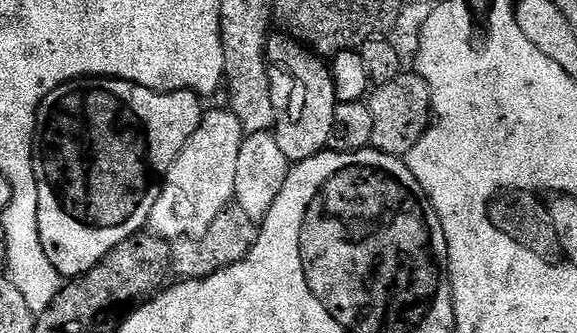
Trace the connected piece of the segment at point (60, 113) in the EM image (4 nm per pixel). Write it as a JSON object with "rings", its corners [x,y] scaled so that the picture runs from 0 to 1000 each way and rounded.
{"rings":[[[144,231],[139,237],[120,237],[116,249],[107,249],[97,267],[90,267],[90,279],[83,279],[76,291],[76,303],[66,321],[66,360],[62,363],[62,387],[55,399],[55,486],[59,517],[62,520],[62,556],[66,559],[66,685],[69,688],[69,736],[76,736],[76,760],[83,760],[83,784],[90,784],[90,796],[101,811],[101,823],[109,832],[127,832],[142,826],[153,808],[159,808],[173,781],[185,766],[194,748],[201,748],[201,736],[208,736],[208,724],[215,724],[222,712],[241,703],[258,673],[260,643],[263,640],[263,616],[270,616],[270,604],[281,577],[281,547],[288,538],[288,523],[298,508],[298,495],[305,483],[305,471],[312,471],[312,459],[319,447],[319,435],[326,435],[326,423],[333,411],[333,399],[340,399],[340,387],[350,369],[354,342],[352,300],[338,273],[265,273],[241,249],[231,249],[220,237],[192,237],[189,231]]]}

